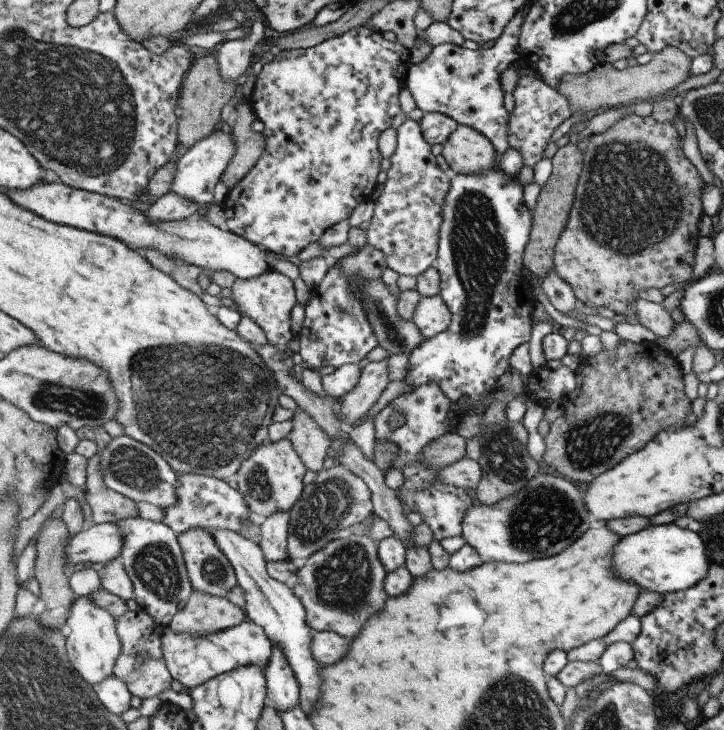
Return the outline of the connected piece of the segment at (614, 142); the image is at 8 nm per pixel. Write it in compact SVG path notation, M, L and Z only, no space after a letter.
M630 113L623 116L615 124L598 134L591 134L585 142L583 149L583 164L581 164L581 174L578 176L577 188L575 188L575 202L570 214L566 230L563 231L558 240L555 256L555 270L565 282L571 285L575 291L576 300L580 300L589 308L605 307L613 310L616 314L625 314L634 320L633 306L637 303L635 296L637 292L645 288L661 289L669 284L685 285L691 278L691 268L693 266L693 256L698 239L698 224L703 214L701 208L701 192L703 192L703 181L699 177L693 164L685 157L681 149L681 140L677 136L677 130L670 122L660 123L652 120L650 116L637 117Z

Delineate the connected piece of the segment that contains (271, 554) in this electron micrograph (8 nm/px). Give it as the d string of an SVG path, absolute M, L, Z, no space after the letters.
M277 512L263 519L263 538L261 548L268 562L285 561L288 556L289 526L291 512Z

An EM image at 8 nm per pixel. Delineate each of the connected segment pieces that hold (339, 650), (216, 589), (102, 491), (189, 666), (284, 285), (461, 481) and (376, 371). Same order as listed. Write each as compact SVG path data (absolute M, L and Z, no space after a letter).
M314 631L311 648L319 664L331 666L331 664L337 664L345 654L349 654L351 640L333 631Z
M191 529L178 535L182 544L184 558L190 573L191 584L194 590L199 592L209 592L213 596L227 596L238 584L238 574L231 564L231 560L222 548L215 536L205 529Z
M95 455L87 464L87 484L84 486L84 499L91 509L95 524L119 522L123 518L139 516L137 502L127 498L120 492L115 492L105 484L105 476L99 468L101 456Z
M251 620L207 636L173 632L170 626L162 629L163 654L169 670L173 678L189 691L201 684L207 684L216 676L243 666L259 666L266 670L274 655L274 644L267 636L266 629Z
M272 269L257 278L236 279L231 290L232 301L239 312L243 316L248 316L263 330L267 342L286 349L287 343L295 337L291 334L291 310L298 302L294 280L290 280L287 276Z
M463 458L439 470L441 482L459 488L477 489L483 476L483 469L478 460Z
M389 354L380 362L373 361L365 366L359 384L347 396L344 396L340 412L347 427L354 427L354 424L358 423L360 418L377 404L377 400L389 386L391 382L390 356Z

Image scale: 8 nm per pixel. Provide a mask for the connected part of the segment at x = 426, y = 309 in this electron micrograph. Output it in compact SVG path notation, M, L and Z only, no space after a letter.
M435 295L422 297L414 314L417 328L421 330L425 339L445 332L452 323L452 312L443 296Z

